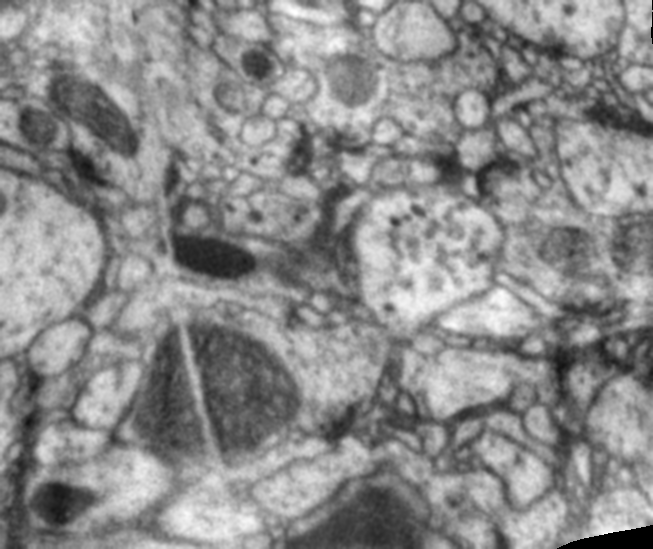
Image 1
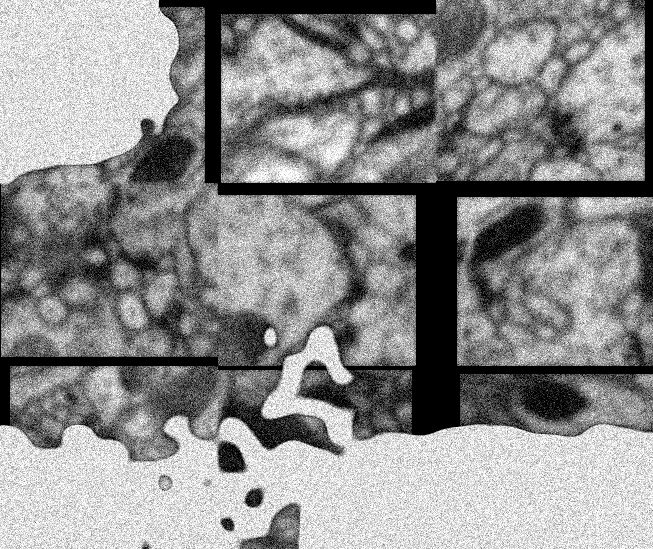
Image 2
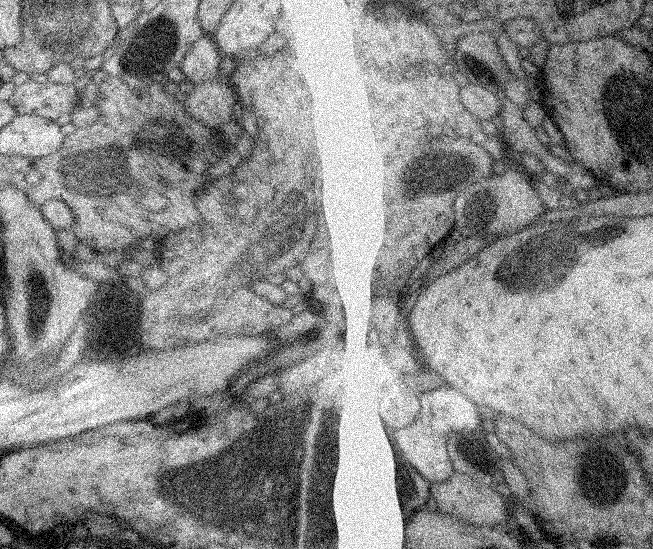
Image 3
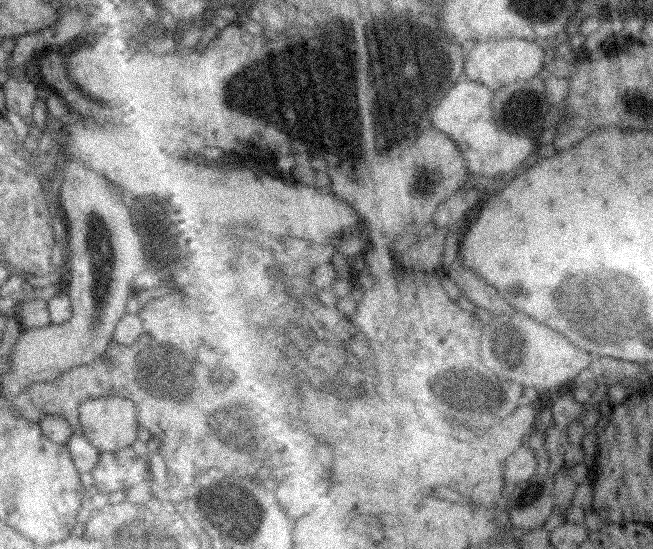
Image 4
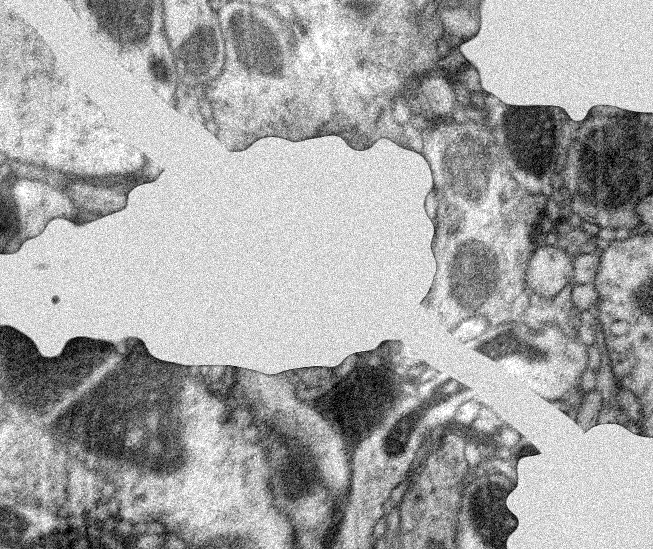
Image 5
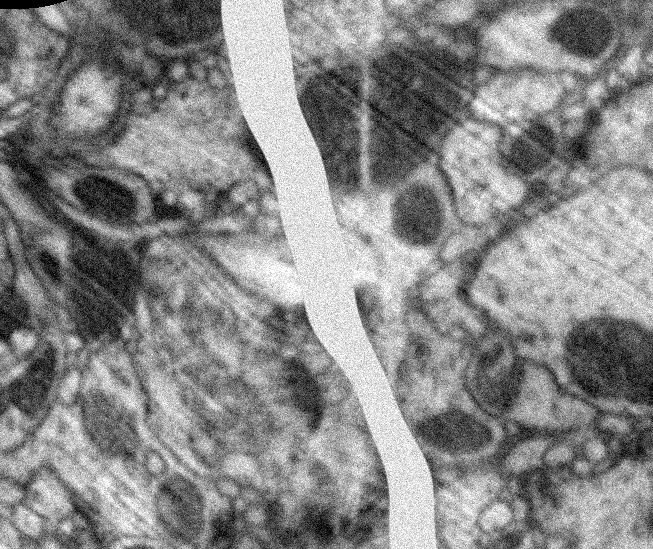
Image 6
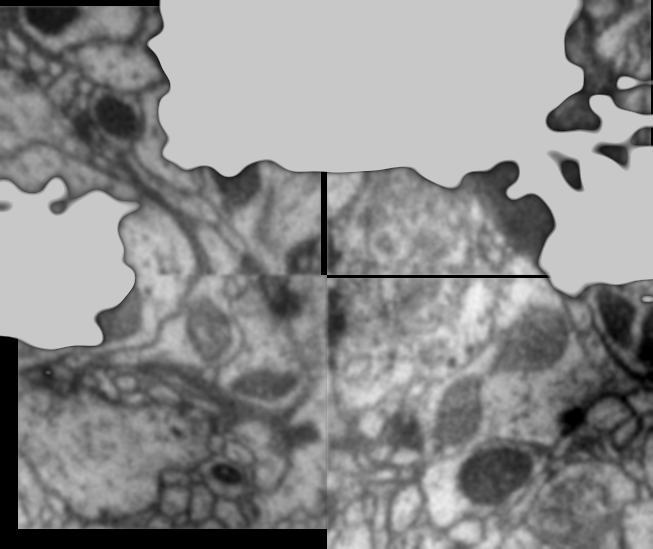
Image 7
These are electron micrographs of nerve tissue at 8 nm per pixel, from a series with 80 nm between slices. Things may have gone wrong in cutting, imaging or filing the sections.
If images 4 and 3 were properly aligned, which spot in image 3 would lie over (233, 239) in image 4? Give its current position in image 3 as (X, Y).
(177, 337)

